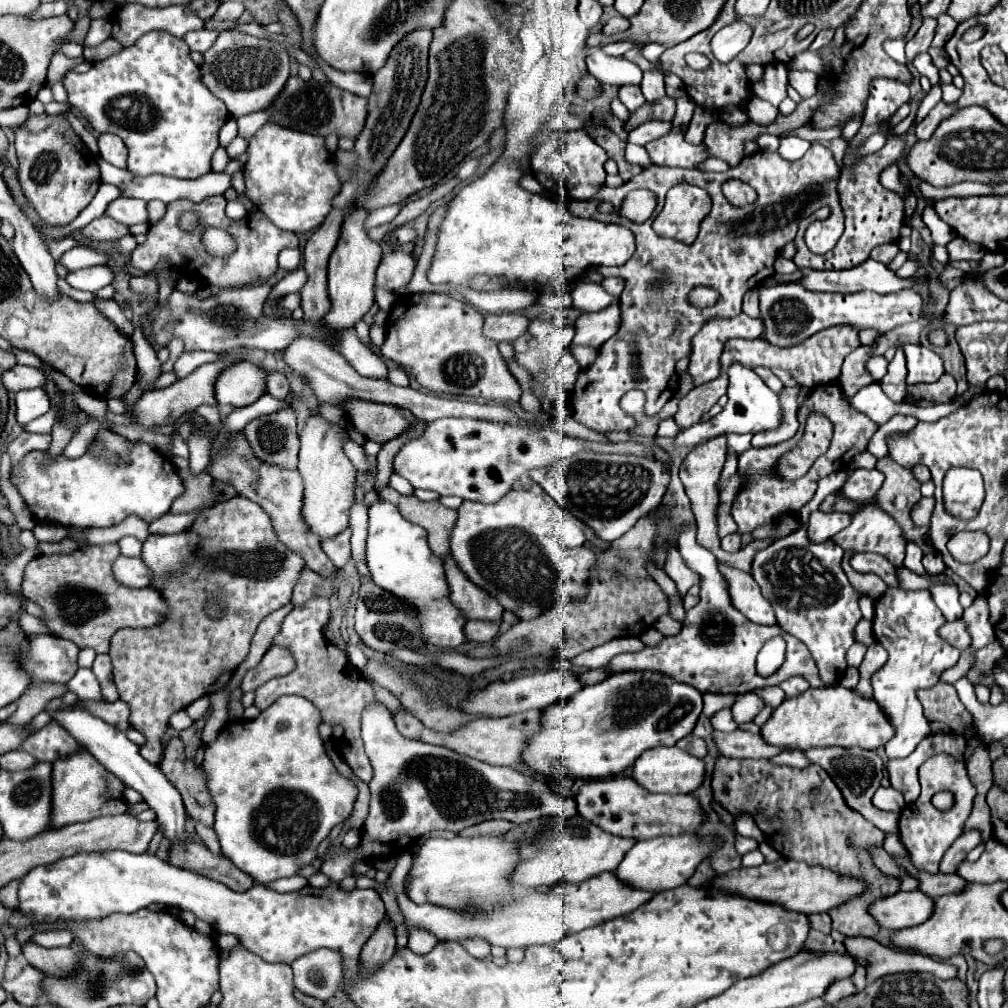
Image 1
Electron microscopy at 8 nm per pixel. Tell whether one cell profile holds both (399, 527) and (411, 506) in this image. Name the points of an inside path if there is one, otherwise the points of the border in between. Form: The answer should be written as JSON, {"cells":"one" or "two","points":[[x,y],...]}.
{"cells":"two","points":[[379,498],[385,498],[390,503],[394,503],[404,516],[404,519],[423,527],[427,531],[427,542],[432,553],[443,558]]}

